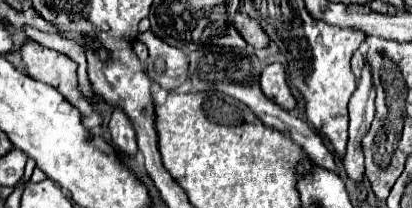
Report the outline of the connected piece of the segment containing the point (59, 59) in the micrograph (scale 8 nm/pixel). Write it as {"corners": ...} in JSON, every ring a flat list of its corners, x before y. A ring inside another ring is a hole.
{"corners":[[28,39,20,49,18,55,24,61,26,73,34,79,40,79,44,83,50,83,54,89,58,89,68,103,72,103,82,117,84,127,98,127,100,125,100,115,98,111,82,97,78,91,78,81,76,81,76,63,54,49,42,47,40,43],[92,113,94,113,94,123,92,123]]}

